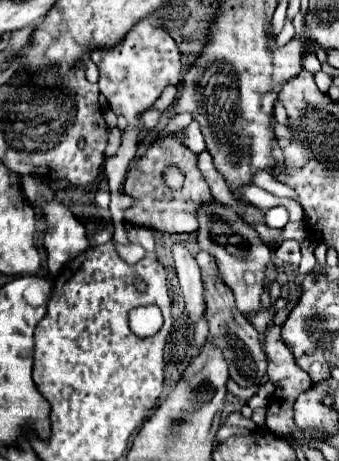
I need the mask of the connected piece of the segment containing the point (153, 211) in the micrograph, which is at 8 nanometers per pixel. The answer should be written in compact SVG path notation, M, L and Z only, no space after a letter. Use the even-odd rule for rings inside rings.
M181 132L175 136L155 140L151 148L147 148L145 156L139 158L133 168L127 172L123 192L133 198L134 203L125 213L125 220L133 225L146 226L162 234L193 234L197 232L197 208L201 204L211 202L211 192L197 168L197 154L181 144ZM167 168L179 168L185 176L185 184L181 190L171 190L165 184Z

